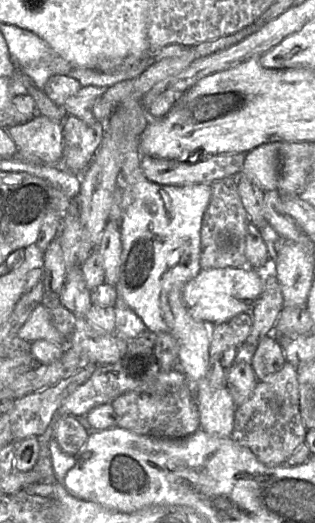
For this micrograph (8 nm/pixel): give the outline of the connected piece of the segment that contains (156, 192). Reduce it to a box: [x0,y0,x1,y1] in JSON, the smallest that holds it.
[116,148,235,437]

